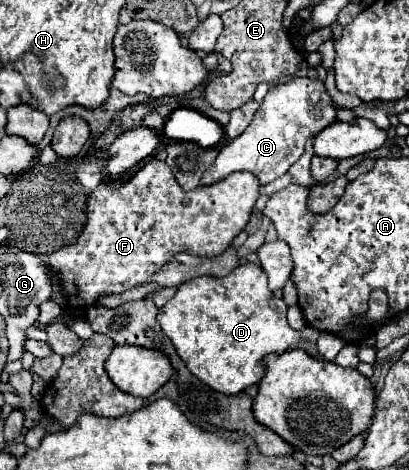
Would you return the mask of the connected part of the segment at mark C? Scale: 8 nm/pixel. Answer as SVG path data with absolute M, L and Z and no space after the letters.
M294 76L290 82L272 86L248 128L220 150L214 164L204 172L200 184L214 184L232 172L250 172L262 184L280 178L302 156L304 144L336 122L336 112L338 108L320 78Z

